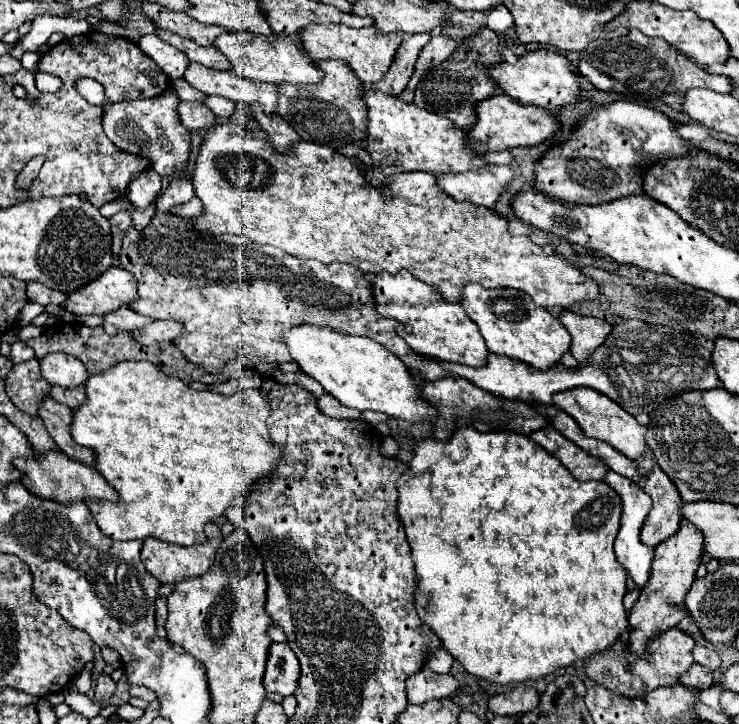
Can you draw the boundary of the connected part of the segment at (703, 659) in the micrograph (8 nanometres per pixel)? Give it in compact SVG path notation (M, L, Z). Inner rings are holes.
M696 645L692 653L694 653L694 661L696 661L696 663L706 665L706 667L712 669L712 671L720 667L720 657L718 657L718 653L716 653L714 649L710 649L710 647L704 645Z

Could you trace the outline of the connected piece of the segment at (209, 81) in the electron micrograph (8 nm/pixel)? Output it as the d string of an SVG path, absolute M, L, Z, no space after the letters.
M190 63L184 79L200 89L206 95L220 95L226 99L234 99L236 103L260 103L268 115L276 113L278 87L272 83L252 83L252 79L244 79L234 71L216 71L206 69L204 65Z

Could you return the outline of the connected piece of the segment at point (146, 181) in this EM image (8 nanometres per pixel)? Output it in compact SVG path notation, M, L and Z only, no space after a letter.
M152 169L140 173L132 185L128 187L128 193L126 197L130 199L130 203L134 207L140 207L140 209L146 209L148 205L156 203L158 197L162 193L162 179L160 175L156 175Z

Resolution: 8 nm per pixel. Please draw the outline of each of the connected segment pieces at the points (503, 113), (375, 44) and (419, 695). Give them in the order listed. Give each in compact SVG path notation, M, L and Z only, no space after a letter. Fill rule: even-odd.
M494 95L490 99L480 101L476 105L476 113L478 113L478 121L470 129L470 135L474 139L480 139L476 143L476 149L482 153L484 151L486 153L504 151L504 149L512 149L512 147L534 147L534 145L550 141L554 135L558 135L562 131L560 121L554 115L550 115L542 107L516 103L516 99L512 99L510 95Z
M308 25L302 31L302 45L314 61L342 59L350 65L354 75L364 83L376 83L392 65L404 33L380 33L378 27L350 29L346 25Z
M428 667L410 675L406 683L408 701L416 705L422 705L432 699L444 699L452 695L456 689L458 689L458 681L452 675L440 675L430 671Z

